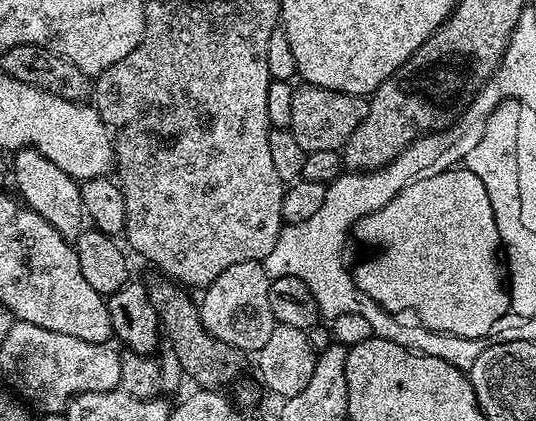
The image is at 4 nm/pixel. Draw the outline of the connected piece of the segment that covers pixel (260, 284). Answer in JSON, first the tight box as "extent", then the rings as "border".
{"extent":[198,260,275,354],"border":[[[257,260],[237,262],[237,266],[229,266],[225,274],[221,274],[212,284],[208,284],[202,293],[203,300],[198,301],[201,322],[213,338],[238,348],[244,354],[258,353],[265,342],[269,342],[269,334],[275,329],[275,315],[269,307],[269,286],[272,277],[267,275],[262,263]]]}

